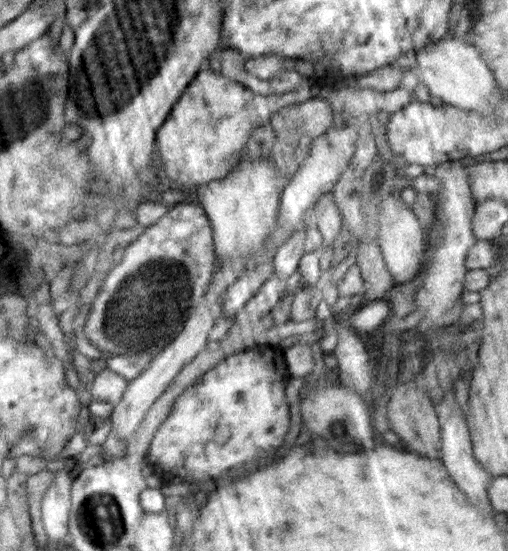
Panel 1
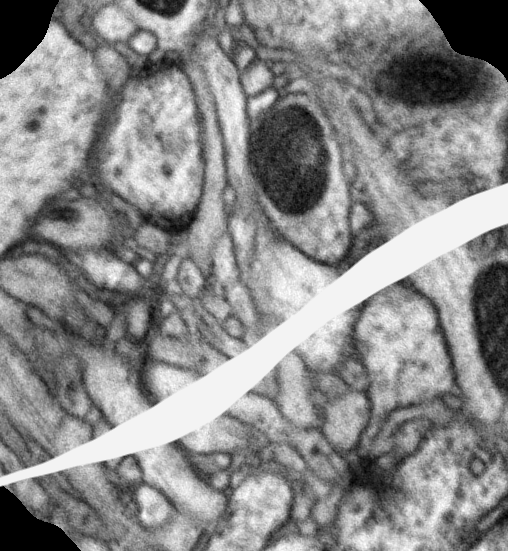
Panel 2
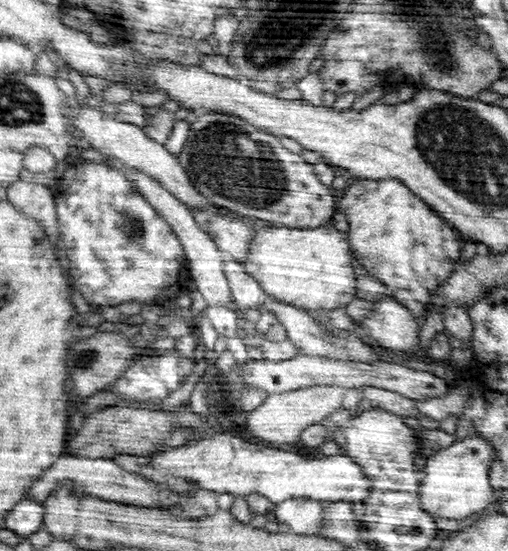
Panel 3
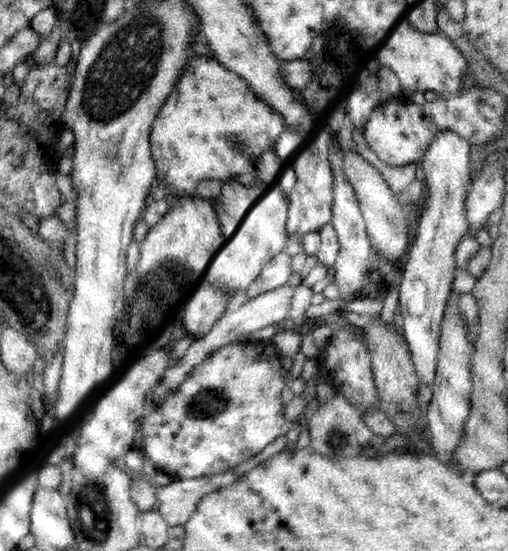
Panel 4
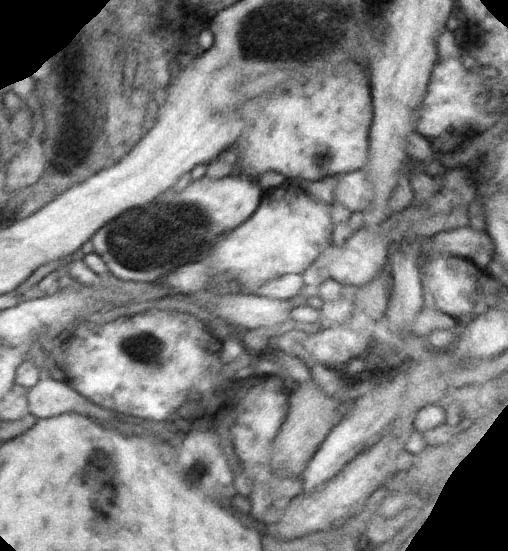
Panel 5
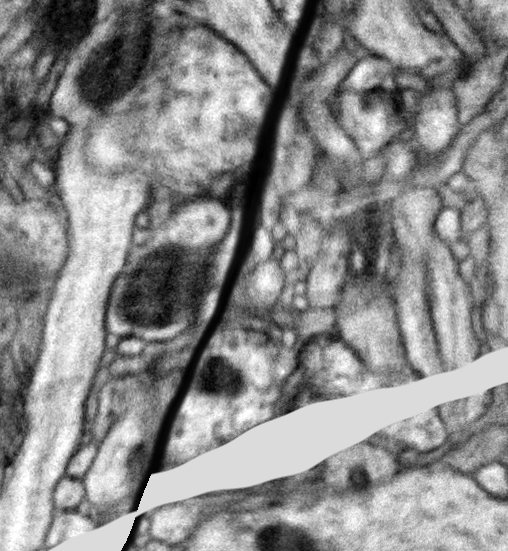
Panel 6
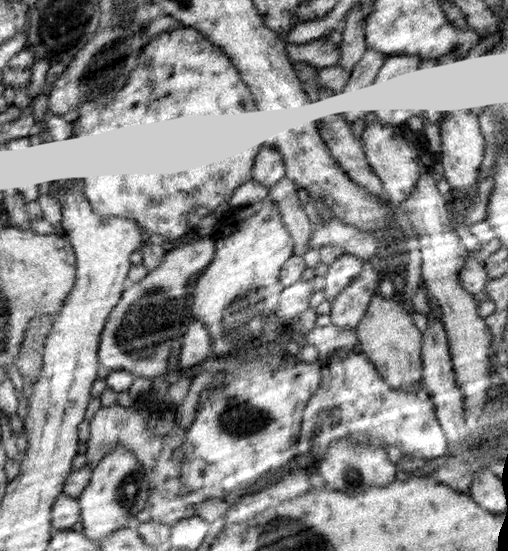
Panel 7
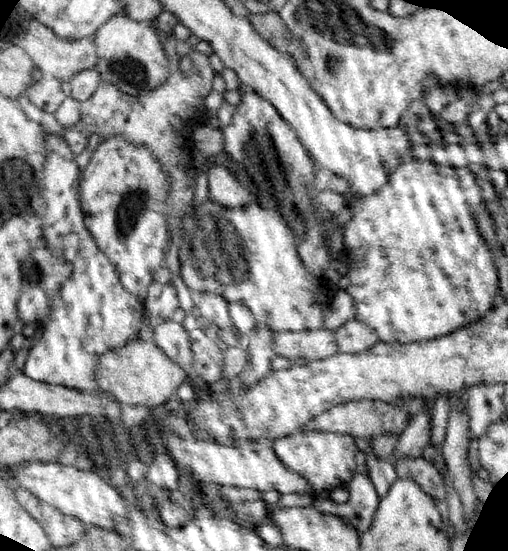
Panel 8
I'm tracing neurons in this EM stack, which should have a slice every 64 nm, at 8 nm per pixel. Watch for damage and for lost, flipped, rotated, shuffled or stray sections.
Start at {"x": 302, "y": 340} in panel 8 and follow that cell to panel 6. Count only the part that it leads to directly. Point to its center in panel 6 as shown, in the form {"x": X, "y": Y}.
{"x": 272, "y": 204}

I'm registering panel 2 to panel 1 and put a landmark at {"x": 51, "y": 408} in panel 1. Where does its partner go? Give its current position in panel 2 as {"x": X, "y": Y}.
{"x": 277, "y": 20}

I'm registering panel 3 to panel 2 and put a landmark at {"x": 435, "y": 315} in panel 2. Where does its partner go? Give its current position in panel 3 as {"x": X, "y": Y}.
{"x": 403, "y": 191}

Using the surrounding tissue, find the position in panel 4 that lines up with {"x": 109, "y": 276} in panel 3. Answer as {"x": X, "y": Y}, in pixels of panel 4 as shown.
{"x": 252, "y": 420}

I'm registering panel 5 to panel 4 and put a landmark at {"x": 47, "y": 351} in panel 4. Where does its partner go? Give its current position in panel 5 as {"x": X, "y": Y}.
{"x": 51, "y": 185}

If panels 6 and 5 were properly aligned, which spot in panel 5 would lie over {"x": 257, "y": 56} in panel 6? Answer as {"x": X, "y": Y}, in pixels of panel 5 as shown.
{"x": 379, "y": 121}

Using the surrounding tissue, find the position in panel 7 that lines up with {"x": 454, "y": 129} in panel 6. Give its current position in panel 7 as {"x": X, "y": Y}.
{"x": 480, "y": 172}

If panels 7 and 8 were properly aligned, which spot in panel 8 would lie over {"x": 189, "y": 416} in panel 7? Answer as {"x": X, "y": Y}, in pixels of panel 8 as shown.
{"x": 167, "y": 156}

